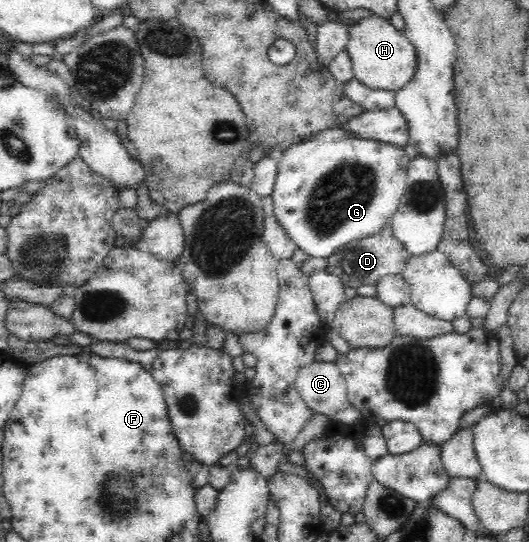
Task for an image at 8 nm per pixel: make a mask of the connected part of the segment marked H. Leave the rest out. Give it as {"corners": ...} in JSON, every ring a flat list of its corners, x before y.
{"corners":[[371,16,348,26,350,39,345,50,351,59,354,78,372,90,387,90,399,93,415,76,417,53,406,35,397,31,389,19]]}

